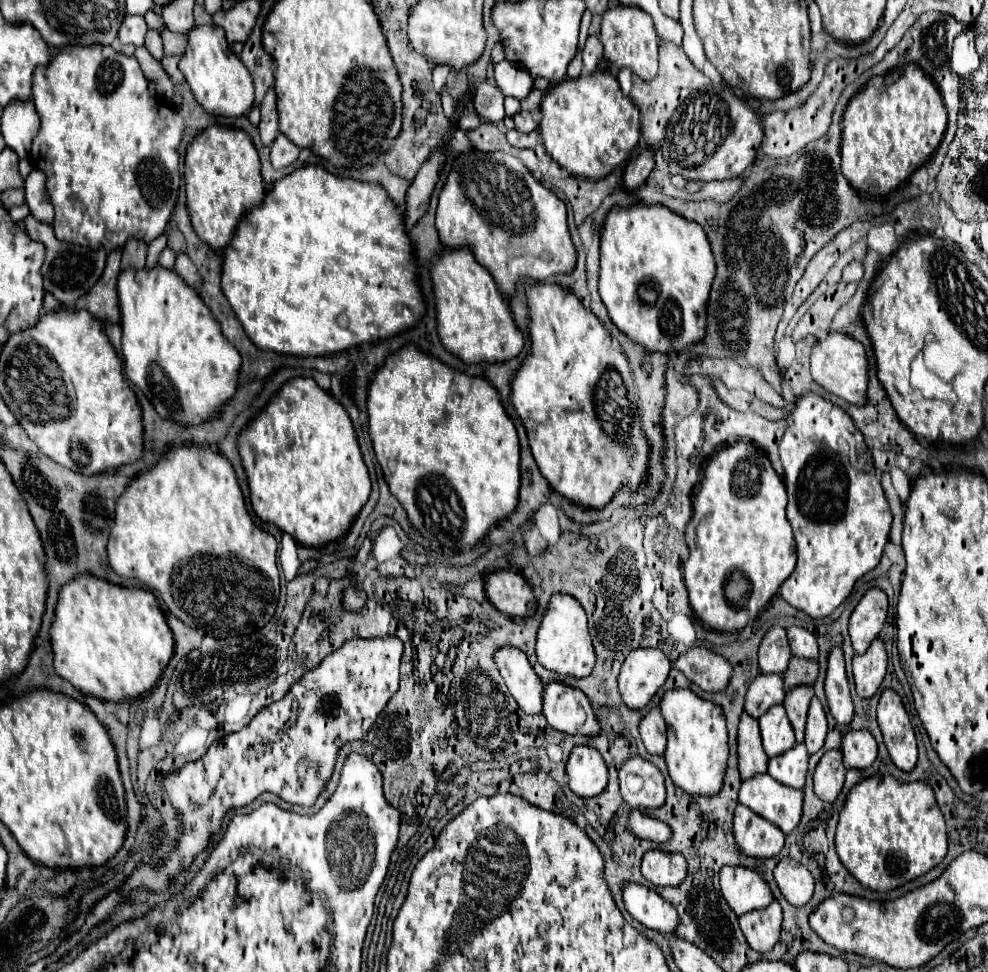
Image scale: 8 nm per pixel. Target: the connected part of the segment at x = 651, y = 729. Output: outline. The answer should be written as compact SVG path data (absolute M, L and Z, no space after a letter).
M655 707L651 709L641 725L639 725L639 733L641 733L641 739L643 739L643 745L645 749L651 753L651 755L663 755L665 753L665 745L667 745L667 727L665 727L665 721L663 721L663 715L661 711Z

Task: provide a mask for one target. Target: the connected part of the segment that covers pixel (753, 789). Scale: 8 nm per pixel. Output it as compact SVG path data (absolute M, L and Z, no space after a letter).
M755 775L741 781L739 801L763 819L775 823L783 833L791 833L801 819L803 791L775 781L771 775Z

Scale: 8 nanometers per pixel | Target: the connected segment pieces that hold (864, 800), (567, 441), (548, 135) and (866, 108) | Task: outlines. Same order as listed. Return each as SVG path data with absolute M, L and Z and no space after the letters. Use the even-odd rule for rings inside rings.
M873 775L857 783L841 809L835 847L845 869L873 891L889 891L909 883L933 867L947 853L947 829L929 783L901 783L891 775Z
M537 283L533 287L527 285L525 295L529 307L531 347L511 381L511 405L525 423L535 461L551 487L577 505L601 509L617 493L619 485L637 487L647 465L649 445L643 437L635 405L635 383L627 383L627 379L631 379L629 361L625 353L613 345L611 333L589 309L583 307L575 293L561 285ZM609 367L619 371L623 383L599 383L603 371Z
M609 69L567 77L551 85L543 95L541 115L539 129L547 153L559 167L585 179L601 179L623 165L641 135L639 109L627 95L623 95L617 77Z
M915 63L873 77L843 113L841 171L861 193L887 195L905 183L939 147L947 129L947 109L937 85Z

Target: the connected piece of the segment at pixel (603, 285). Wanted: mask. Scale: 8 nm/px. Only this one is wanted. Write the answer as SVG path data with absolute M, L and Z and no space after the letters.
M663 205L613 207L601 229L599 295L611 321L649 351L679 353L699 341L707 323L707 299L715 277L715 261L705 231Z

